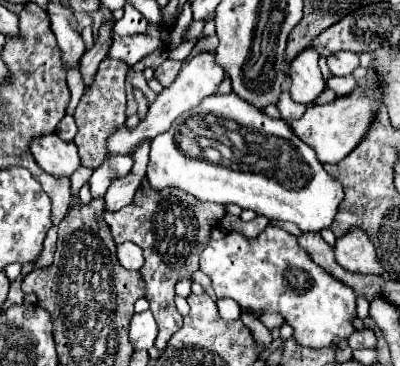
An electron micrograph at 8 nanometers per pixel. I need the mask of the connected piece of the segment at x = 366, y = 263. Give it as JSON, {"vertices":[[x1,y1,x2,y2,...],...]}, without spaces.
{"vertices":[[350,230,350,234,338,238,334,252,336,262,348,272,376,274,376,276,384,274,384,268,376,258,376,250,364,230]]}

